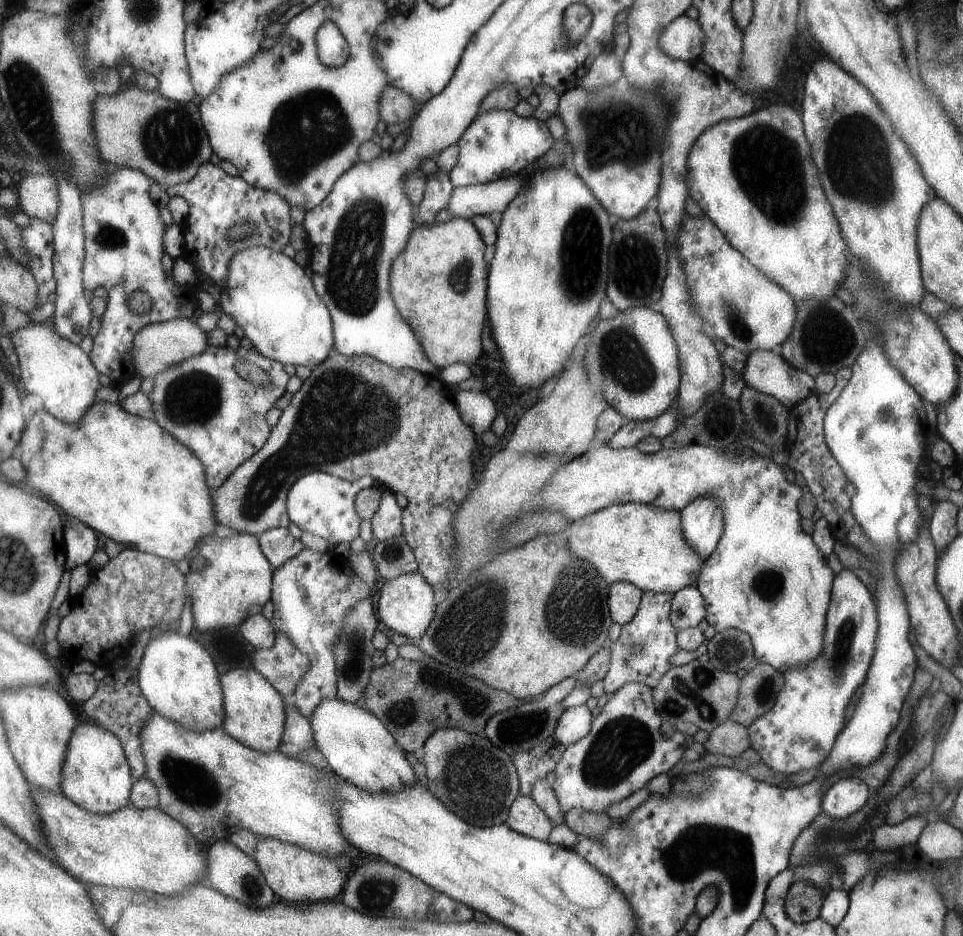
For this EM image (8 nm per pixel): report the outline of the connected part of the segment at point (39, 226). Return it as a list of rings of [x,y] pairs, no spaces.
[[[30,218],[27,228],[22,229],[24,245],[38,282],[38,306],[56,292],[58,282],[54,273],[54,226],[40,218]]]

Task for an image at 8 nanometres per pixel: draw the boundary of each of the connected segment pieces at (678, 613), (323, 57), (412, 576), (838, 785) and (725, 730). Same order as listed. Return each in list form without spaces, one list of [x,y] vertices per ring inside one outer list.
[[[692,585],[672,594],[670,600],[670,621],[677,630],[696,627],[704,618],[704,600]]]
[[[332,20],[325,21],[315,36],[316,58],[327,66],[338,67],[349,59],[350,48],[339,27]]]
[[[409,573],[390,581],[382,581],[380,599],[378,600],[378,615],[384,624],[405,639],[405,644],[419,648],[419,640],[427,634],[431,622],[435,620],[435,592],[430,582],[420,573]]]
[[[841,775],[826,790],[822,798],[821,810],[832,819],[849,817],[865,805],[870,795],[862,779],[855,775],[848,777]]]
[[[727,719],[718,724],[702,743],[706,753],[736,757],[750,746],[746,727]]]

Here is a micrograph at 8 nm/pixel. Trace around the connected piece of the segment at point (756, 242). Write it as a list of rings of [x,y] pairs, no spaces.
[[[771,104],[769,108],[756,108],[745,116],[735,119],[723,119],[707,128],[704,128],[693,141],[692,148],[689,152],[689,158],[686,162],[686,185],[688,186],[689,196],[699,205],[705,216],[710,218],[716,227],[727,238],[732,247],[739,251],[750,263],[758,267],[767,278],[774,283],[778,283],[787,294],[791,295],[794,302],[800,303],[808,298],[817,298],[825,300],[833,296],[837,288],[843,290],[849,266],[849,249],[846,241],[842,237],[841,228],[838,225],[838,219],[835,218],[834,211],[830,202],[826,198],[826,193],[822,189],[822,183],[818,177],[818,170],[810,155],[810,143],[806,138],[805,126],[802,124],[802,117],[796,113],[787,104]]]

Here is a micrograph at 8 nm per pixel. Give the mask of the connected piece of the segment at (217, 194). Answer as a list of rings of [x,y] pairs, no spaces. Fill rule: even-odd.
[[[207,163],[188,183],[166,189],[169,196],[181,196],[189,204],[189,213],[182,224],[183,253],[181,257],[193,266],[195,273],[208,277],[221,288],[228,282],[229,263],[242,250],[251,247],[271,247],[283,253],[291,242],[292,206],[278,193],[251,186],[241,176],[229,174],[220,165]],[[249,221],[258,230],[245,240],[229,242],[230,230]]]

